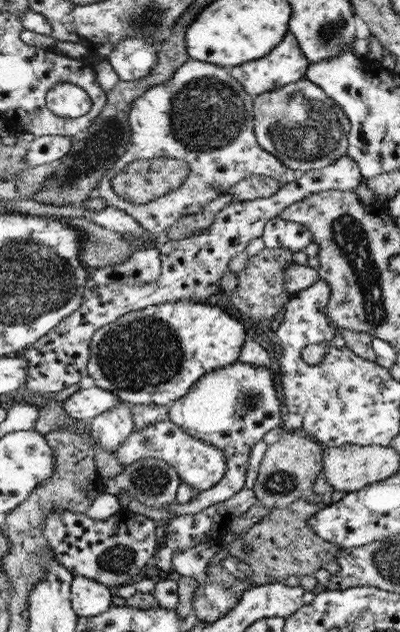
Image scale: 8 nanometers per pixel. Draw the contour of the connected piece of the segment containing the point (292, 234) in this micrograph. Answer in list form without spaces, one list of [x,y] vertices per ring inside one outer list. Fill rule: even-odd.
[[[275,216],[266,223],[262,236],[265,247],[270,249],[303,250],[313,242],[311,231],[302,224]]]

